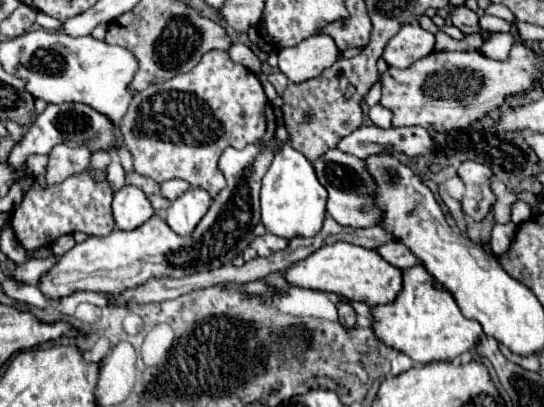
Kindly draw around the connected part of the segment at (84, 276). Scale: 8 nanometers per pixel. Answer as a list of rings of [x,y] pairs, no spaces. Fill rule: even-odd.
[[[276,139],[270,143],[270,151],[262,151],[262,145],[250,145],[240,151],[228,147],[218,163],[228,185],[218,193],[218,199],[212,201],[210,211],[204,215],[202,223],[198,223],[194,235],[180,237],[162,217],[154,215],[138,229],[114,229],[106,237],[88,237],[84,243],[76,243],[48,273],[42,275],[38,283],[40,291],[48,297],[64,297],[74,291],[118,293],[136,287],[150,277],[184,277],[232,263],[232,259],[248,247],[252,229],[260,223],[260,183],[276,153]]]

